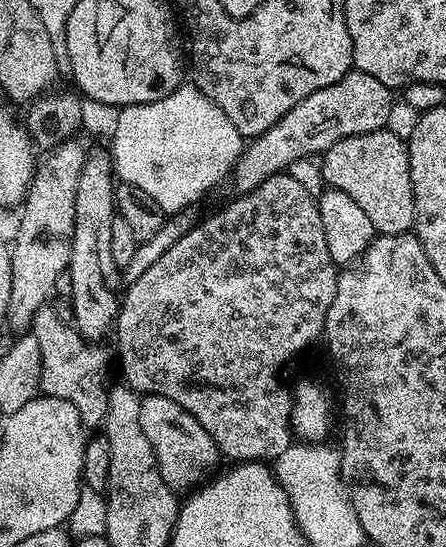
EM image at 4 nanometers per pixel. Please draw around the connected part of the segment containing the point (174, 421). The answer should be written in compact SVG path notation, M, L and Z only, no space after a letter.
M145 395L140 402L140 417L146 438L150 438L150 446L154 446L162 478L173 490L195 489L217 471L216 463L221 463L222 457L214 438L210 438L210 434L206 434L200 423L178 406L178 402L165 396Z

